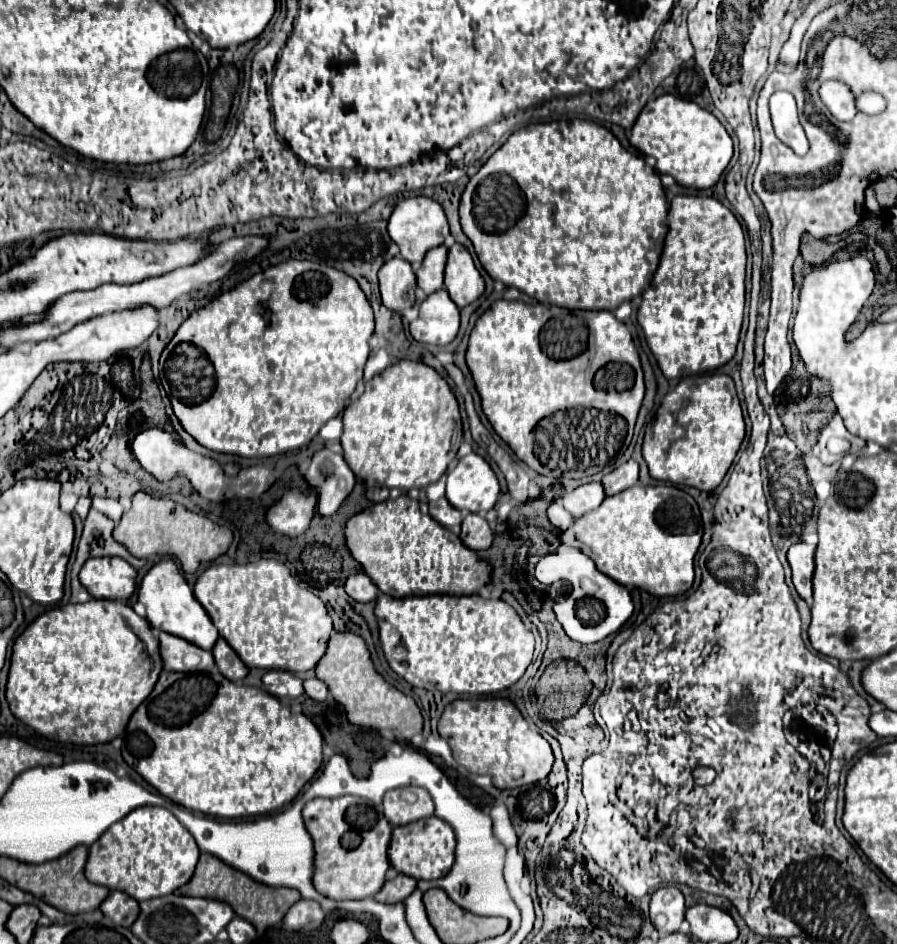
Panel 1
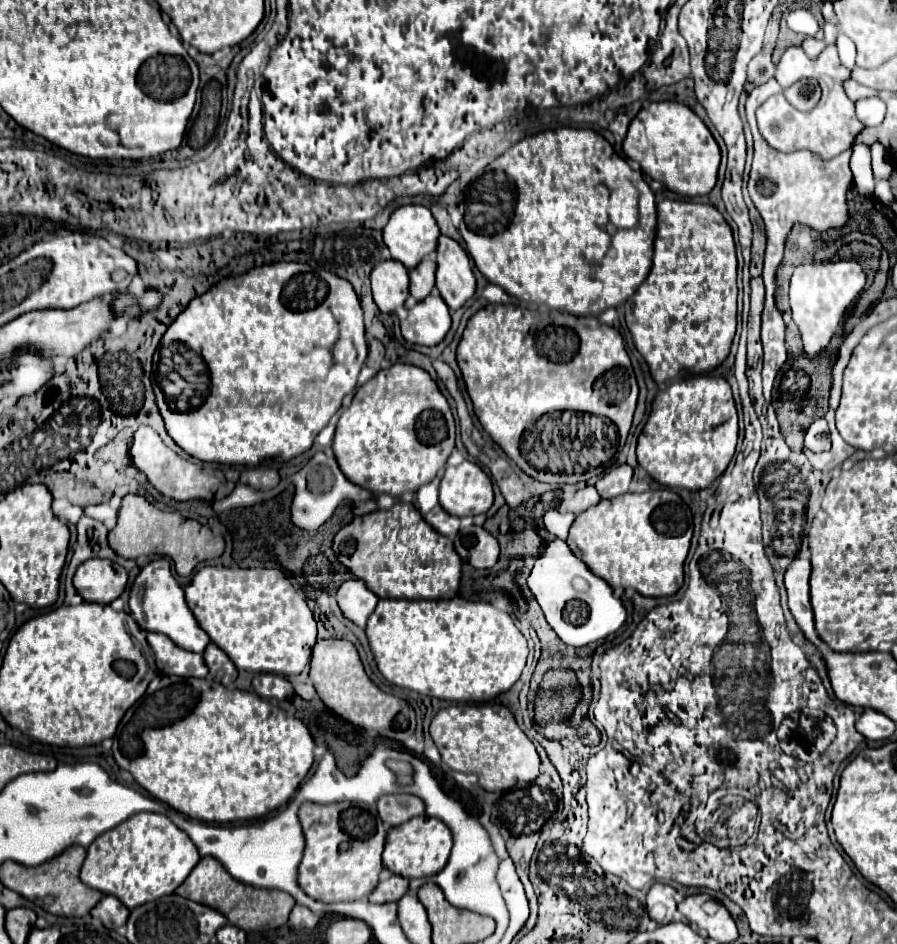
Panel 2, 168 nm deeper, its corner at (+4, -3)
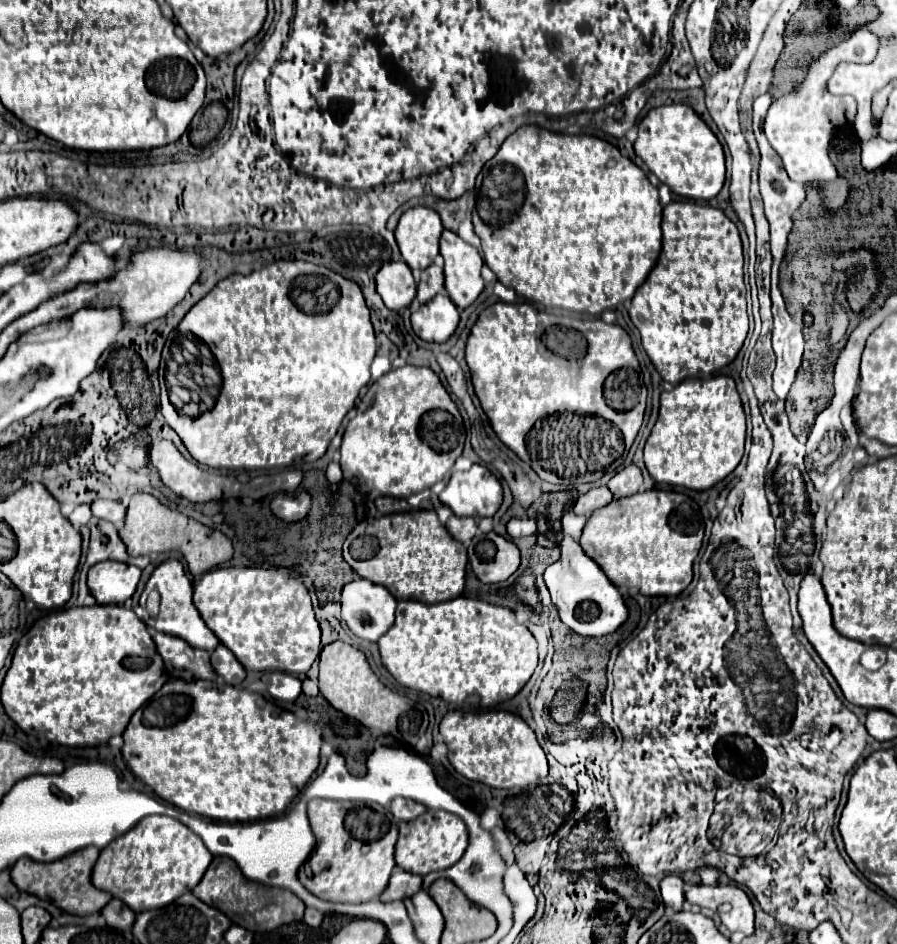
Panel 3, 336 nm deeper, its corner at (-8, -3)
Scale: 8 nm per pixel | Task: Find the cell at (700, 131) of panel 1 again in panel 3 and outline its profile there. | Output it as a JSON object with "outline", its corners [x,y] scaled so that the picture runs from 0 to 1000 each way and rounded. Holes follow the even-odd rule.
{"outline":[[[739,111],[726,115],[712,135],[708,162],[719,171],[724,181],[759,209],[793,211],[808,194],[808,164],[802,147],[788,130],[768,111]]]}

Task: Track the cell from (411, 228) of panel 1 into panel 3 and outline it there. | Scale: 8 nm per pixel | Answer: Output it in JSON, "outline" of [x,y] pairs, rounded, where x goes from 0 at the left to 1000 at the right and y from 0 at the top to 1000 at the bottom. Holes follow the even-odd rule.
{"outline":[[[460,219],[452,224],[440,243],[449,276],[465,293],[489,270],[489,251],[494,238],[489,228],[476,219]]]}

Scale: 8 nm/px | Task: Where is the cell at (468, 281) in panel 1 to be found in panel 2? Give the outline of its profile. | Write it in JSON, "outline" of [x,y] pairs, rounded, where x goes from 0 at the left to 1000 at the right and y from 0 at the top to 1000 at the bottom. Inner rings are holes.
{"outline":[[[492,249],[487,255],[487,300],[494,319],[503,329],[518,323],[530,310],[530,291],[523,281],[523,270],[503,251]]]}

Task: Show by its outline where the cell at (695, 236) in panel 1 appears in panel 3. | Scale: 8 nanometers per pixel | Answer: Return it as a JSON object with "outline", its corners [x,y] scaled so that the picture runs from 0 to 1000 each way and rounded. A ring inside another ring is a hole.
{"outline":[[[748,213],[739,221],[737,240],[739,266],[724,293],[703,317],[701,336],[712,349],[717,370],[735,397],[748,408],[755,408],[768,399],[793,397],[822,378],[833,357],[833,306],[828,298],[831,274],[822,238],[804,221],[768,213]]]}

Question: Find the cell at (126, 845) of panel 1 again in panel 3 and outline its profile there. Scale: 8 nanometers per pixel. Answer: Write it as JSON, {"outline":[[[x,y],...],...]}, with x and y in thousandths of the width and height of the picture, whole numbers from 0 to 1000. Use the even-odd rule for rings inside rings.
{"outline":[[[168,863],[113,901],[104,918],[104,938],[113,944],[122,944],[151,967],[157,967],[184,961],[206,944],[213,944],[233,914],[233,899],[211,876],[186,863]]]}

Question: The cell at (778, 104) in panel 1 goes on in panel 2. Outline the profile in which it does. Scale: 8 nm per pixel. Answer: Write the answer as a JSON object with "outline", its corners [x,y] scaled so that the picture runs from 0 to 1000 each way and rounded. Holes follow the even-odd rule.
{"outline":[[[922,48],[918,56],[911,63],[902,63],[893,50],[880,50],[871,59],[865,69],[864,84],[868,89],[877,93],[899,82],[909,83],[915,90],[916,103],[909,115],[904,118],[889,118],[873,99],[866,99],[857,103],[846,115],[844,115],[844,132],[851,143],[851,147],[871,162],[884,162],[891,158],[900,158],[915,168],[926,168],[949,156],[955,141],[964,137],[964,132],[953,122],[953,111],[940,96],[940,86],[949,79],[949,75],[938,69],[933,50]]]}

